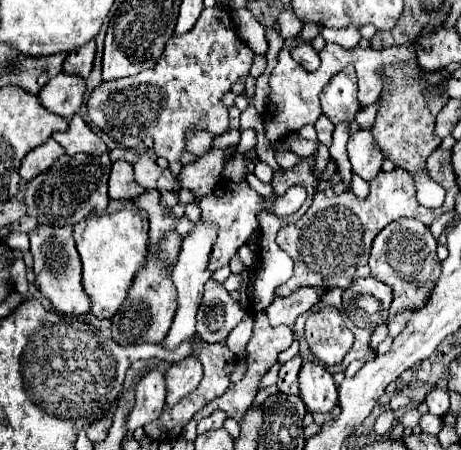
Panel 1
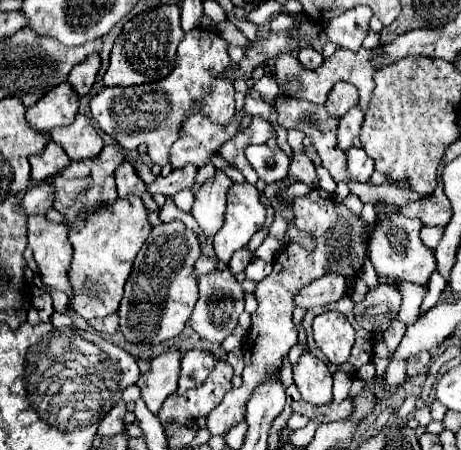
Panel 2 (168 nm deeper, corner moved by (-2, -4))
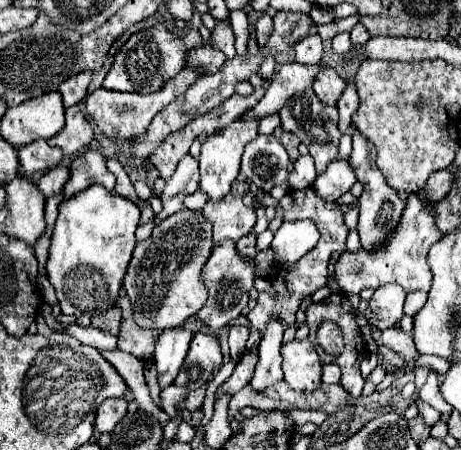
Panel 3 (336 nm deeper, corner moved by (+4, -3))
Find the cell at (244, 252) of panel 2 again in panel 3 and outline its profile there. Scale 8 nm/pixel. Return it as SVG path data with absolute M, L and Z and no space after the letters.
M250 233L250 235L242 237L242 241L236 243L236 249L238 249L238 255L242 255L246 259L252 259L256 255L256 233Z

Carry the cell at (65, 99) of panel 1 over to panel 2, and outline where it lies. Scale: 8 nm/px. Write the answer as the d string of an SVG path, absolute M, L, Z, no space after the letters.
M62 82L56 90L50 90L40 102L26 110L26 120L36 132L50 132L56 126L68 126L78 112L78 100L80 98L76 98L70 84Z

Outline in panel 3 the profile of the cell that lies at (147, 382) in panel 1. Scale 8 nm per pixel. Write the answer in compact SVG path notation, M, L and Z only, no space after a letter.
M168 329L158 337L154 349L154 363L158 371L160 389L166 389L168 385L174 383L184 363L184 357L188 353L190 341L192 341L192 333L184 329Z

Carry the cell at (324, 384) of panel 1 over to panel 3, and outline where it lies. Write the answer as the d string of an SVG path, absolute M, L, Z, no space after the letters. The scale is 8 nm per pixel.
M292 341L288 345L282 345L282 369L284 369L284 381L304 393L312 393L322 383L322 363L318 359L318 353L314 345L304 341Z

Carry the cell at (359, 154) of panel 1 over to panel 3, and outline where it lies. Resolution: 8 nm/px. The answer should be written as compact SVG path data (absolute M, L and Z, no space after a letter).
M336 159L330 163L326 173L316 177L312 187L318 191L318 195L322 195L322 199L338 201L346 191L352 189L354 183L356 175L354 167L350 165L350 159Z

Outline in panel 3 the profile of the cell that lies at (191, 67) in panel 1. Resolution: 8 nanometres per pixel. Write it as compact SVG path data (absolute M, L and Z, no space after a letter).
M184 65L184 69L172 77L170 81L166 81L166 85L162 85L162 89L154 91L154 93L126 93L126 91L106 91L104 87L92 91L86 97L86 113L90 115L90 119L100 127L100 131L112 139L112 141L134 141L134 139L142 139L142 133L146 133L150 121L154 119L156 113L160 113L162 109L166 109L172 101L176 101L198 77L202 75L202 69L192 67L192 65Z

